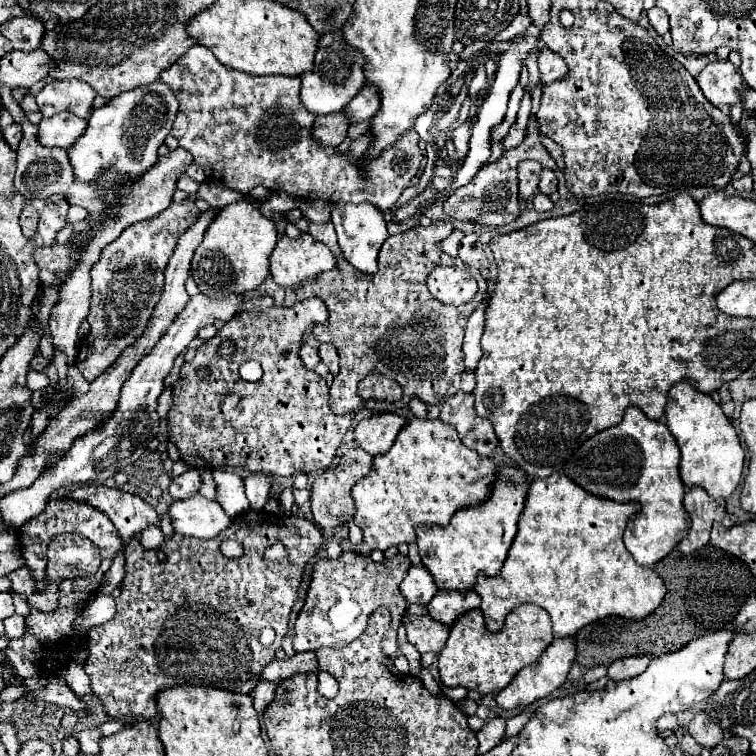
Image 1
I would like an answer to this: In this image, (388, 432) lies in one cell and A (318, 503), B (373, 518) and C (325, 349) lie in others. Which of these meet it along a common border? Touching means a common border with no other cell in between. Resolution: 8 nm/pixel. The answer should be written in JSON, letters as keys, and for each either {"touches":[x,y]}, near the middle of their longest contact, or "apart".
{"A":{"touches":[365,451]},"B":{"touches":[393,441]},"C":"apart"}

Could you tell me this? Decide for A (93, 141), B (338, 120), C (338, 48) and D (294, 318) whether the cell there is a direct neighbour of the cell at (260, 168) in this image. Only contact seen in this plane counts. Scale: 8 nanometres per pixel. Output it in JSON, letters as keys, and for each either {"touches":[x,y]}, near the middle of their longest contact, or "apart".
{"A":{"touches":[175,98]},"B":{"touches":[317,141]},"C":{"touches":[301,101]},"D":"apart"}

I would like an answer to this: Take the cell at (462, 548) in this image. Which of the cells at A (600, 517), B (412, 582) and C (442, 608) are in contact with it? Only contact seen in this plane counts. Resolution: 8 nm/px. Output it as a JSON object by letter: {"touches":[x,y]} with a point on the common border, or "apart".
{"A":{"touches":[511,543]},"B":{"touches":[431,575]},"C":{"touches":[456,590]}}

